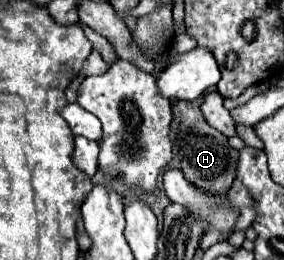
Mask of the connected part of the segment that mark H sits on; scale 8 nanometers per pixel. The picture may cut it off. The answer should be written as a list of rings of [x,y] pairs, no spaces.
[[[183,102],[183,110],[175,112],[177,118],[171,128],[171,142],[173,154],[179,160],[179,170],[197,190],[203,190],[209,196],[225,196],[235,178],[237,150],[229,146],[227,138],[221,132],[213,130],[205,122],[201,110],[195,108],[195,102]]]

